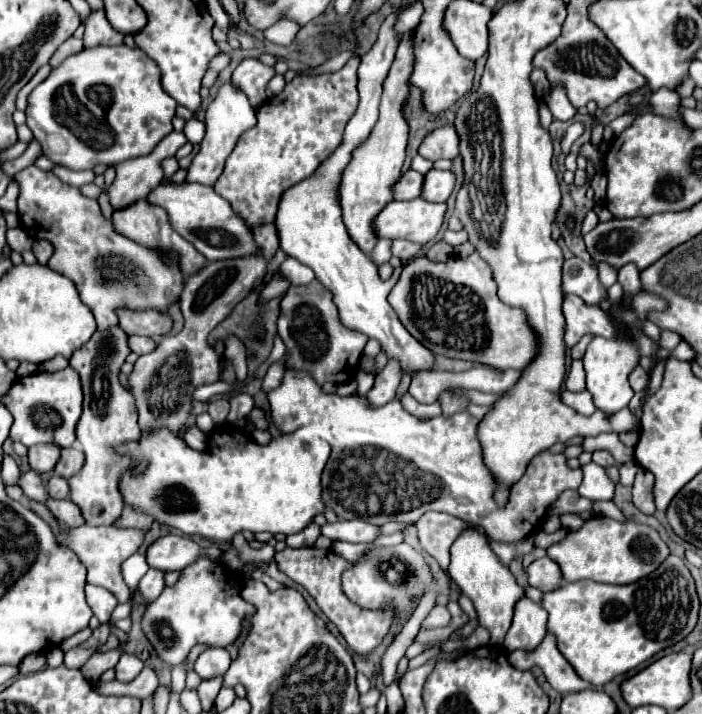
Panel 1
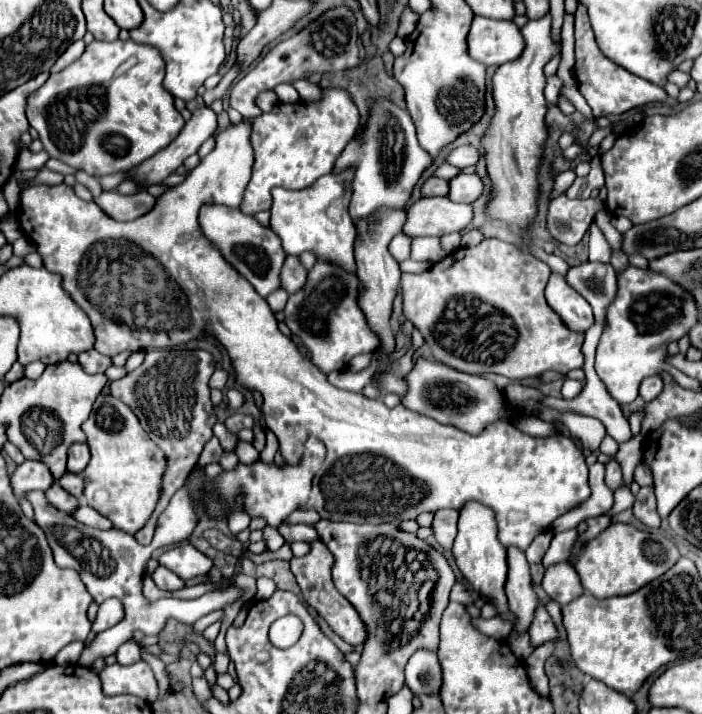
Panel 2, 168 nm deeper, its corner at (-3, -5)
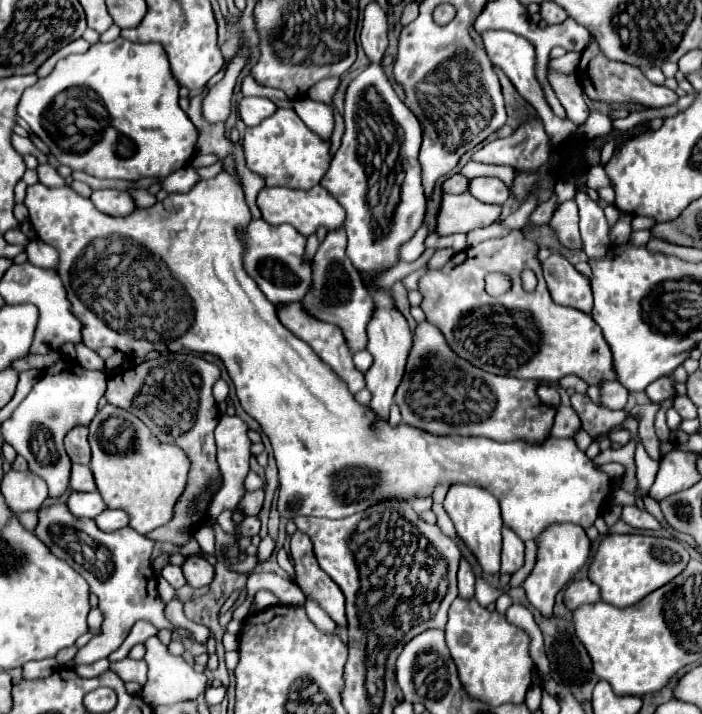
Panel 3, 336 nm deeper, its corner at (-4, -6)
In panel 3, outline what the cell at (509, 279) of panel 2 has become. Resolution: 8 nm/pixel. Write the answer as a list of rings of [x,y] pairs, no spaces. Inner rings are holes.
[[[512,230],[506,238],[486,240],[478,246],[460,250],[440,270],[428,270],[418,286],[424,296],[422,310],[426,320],[442,330],[458,356],[490,374],[546,382],[558,382],[560,378],[574,374],[590,386],[600,386],[602,380],[616,380],[612,350],[608,348],[600,326],[590,314],[560,306],[550,298],[536,250],[538,246],[532,240],[520,230]],[[524,268],[534,270],[538,278],[534,292],[522,288],[520,274]],[[488,272],[510,274],[514,282],[512,290],[498,298],[486,294],[484,276]]]

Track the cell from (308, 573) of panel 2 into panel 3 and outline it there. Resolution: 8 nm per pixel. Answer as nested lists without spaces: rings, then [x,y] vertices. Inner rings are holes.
[[[300,530],[292,534],[290,554],[296,568],[296,584],[302,588],[302,592],[314,598],[336,624],[346,626],[344,594],[338,584],[332,582],[332,578],[318,566],[310,538]]]

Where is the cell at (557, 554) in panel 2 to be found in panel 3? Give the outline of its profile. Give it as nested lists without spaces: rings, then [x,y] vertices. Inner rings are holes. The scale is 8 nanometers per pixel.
[[[550,524],[548,528],[544,528],[540,532],[540,536],[534,538],[534,542],[538,546],[536,564],[534,564],[532,572],[526,576],[526,580],[522,582],[522,588],[524,588],[530,604],[536,606],[544,616],[550,616],[556,594],[584,568],[584,564],[590,558],[592,544],[590,544],[584,528],[580,528],[576,524]]]

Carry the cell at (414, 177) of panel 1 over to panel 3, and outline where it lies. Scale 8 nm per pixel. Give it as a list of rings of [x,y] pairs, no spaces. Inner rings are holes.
[[[454,174],[452,178],[448,178],[444,182],[444,192],[448,192],[448,194],[464,194],[464,192],[468,192],[468,184],[470,184],[470,178],[466,178],[464,174]]]

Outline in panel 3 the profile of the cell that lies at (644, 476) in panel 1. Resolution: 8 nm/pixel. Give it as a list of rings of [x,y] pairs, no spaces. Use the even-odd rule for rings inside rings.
[[[624,506],[622,508],[622,520],[632,526],[632,528],[640,528],[640,530],[660,530],[660,522],[644,512],[644,510],[638,510],[636,506]]]

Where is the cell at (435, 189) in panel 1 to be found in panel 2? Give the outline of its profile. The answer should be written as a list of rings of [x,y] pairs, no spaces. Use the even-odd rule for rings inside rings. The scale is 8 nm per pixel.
[[[459,173],[449,183],[451,191],[447,193],[447,197],[455,203],[473,203],[481,195],[481,179],[475,173],[471,175]]]

